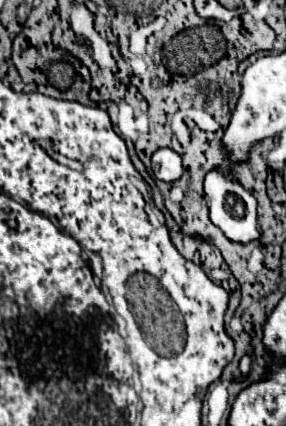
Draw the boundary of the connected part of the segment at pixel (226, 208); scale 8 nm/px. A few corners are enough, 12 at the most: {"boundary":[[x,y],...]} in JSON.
{"boundary":[[221,169],[205,175],[211,221],[235,243],[259,237],[255,197]]}

